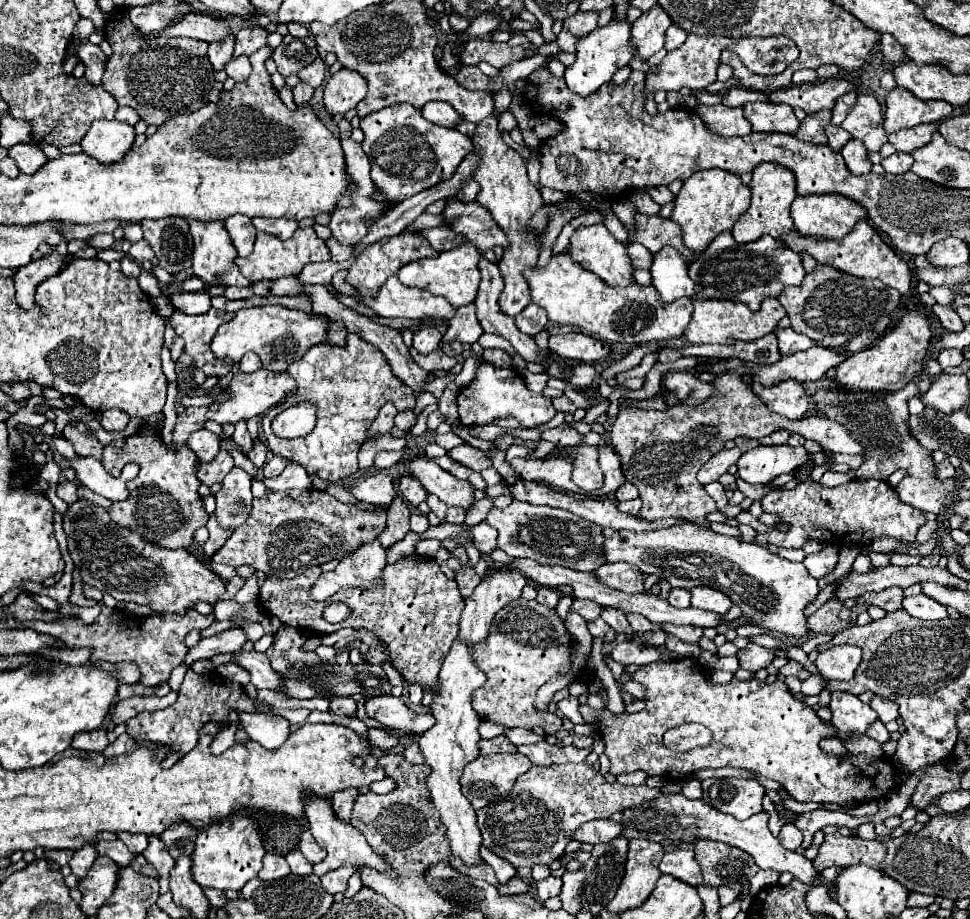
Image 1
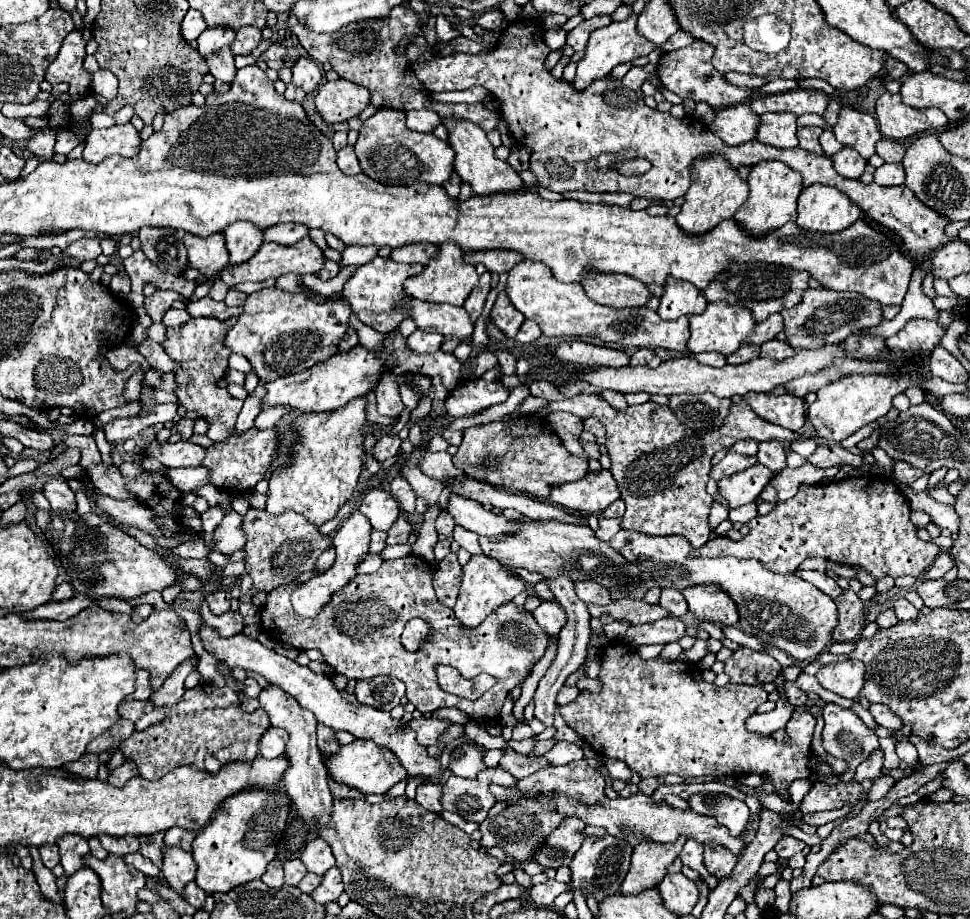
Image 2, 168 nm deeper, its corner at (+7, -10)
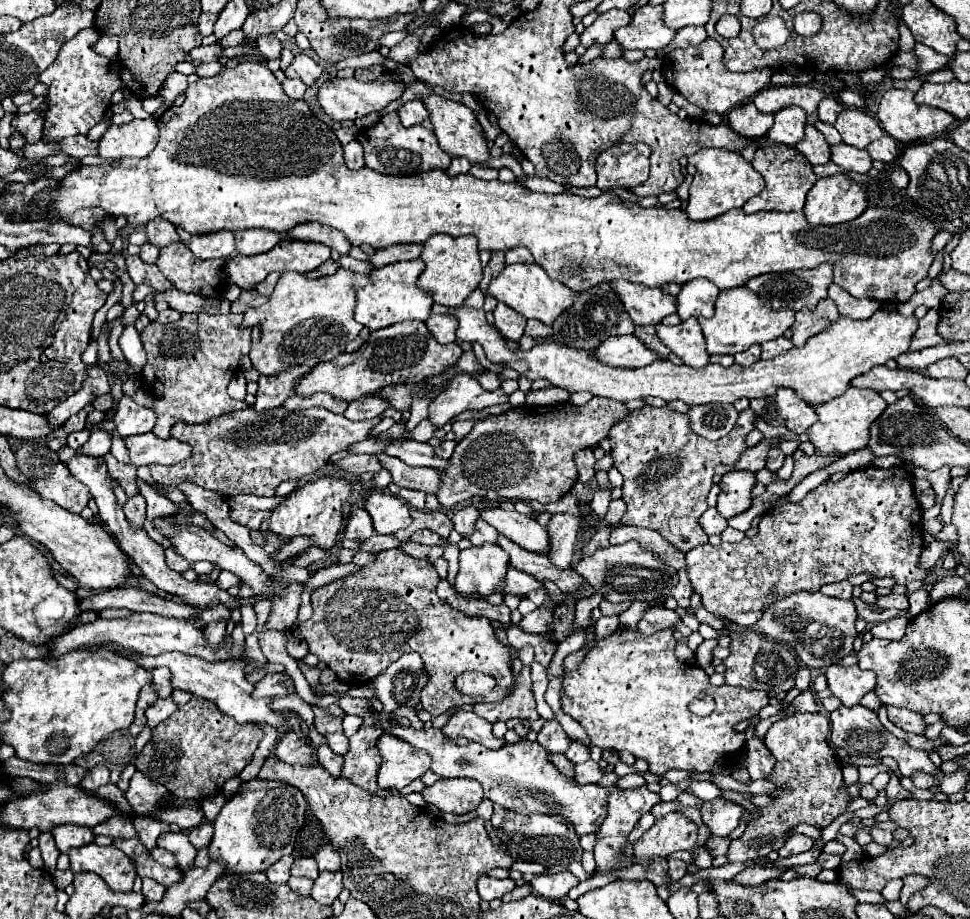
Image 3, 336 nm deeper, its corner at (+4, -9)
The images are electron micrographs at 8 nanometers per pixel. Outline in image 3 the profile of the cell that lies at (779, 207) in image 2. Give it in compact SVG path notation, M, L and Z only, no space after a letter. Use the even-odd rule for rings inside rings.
M764 142L762 148L756 150L756 156L752 160L752 166L756 172L762 174L766 186L764 190L750 198L744 204L744 212L800 212L804 208L804 200L808 190L814 186L814 182L818 180L818 176L812 172L812 164L806 162L806 158L802 158L802 154L798 154L796 148L790 146L782 146L782 144L774 144L774 142Z

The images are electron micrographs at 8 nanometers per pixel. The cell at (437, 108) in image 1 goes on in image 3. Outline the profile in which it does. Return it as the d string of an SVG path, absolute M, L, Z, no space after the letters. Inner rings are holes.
M412 100L412 102L406 102L406 104L400 106L398 116L400 116L400 122L404 126L416 126L416 124L422 124L424 120L428 120L430 118L430 112L424 106L424 102Z

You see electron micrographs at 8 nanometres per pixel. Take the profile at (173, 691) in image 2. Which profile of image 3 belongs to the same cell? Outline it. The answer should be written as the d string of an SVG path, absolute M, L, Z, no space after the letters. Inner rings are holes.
M172 696L164 698L164 700L158 700L154 702L148 710L146 710L146 720L148 720L148 726L154 728L156 724L164 722L166 718L170 718L174 714L174 710L178 708L178 704L172 700Z

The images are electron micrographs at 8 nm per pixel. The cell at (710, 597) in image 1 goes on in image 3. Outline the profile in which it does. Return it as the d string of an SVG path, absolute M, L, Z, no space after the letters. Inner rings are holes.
M866 466L846 474L838 482L822 482L800 502L772 508L762 516L760 530L754 538L744 538L736 544L722 542L720 546L696 546L686 552L686 572L694 592L702 596L702 606L708 612L740 626L754 626L762 616L762 608L770 602L772 590L776 590L778 596L798 590L820 590L820 586L846 580L852 574L870 574L876 578L890 576L896 584L904 586L912 580L924 580L928 572L920 566L924 548L922 532L920 504L912 490L912 474L904 466L886 470Z

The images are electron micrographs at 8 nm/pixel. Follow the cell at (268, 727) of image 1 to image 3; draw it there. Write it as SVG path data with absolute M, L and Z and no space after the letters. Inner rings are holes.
M294 732L282 734L274 748L274 756L286 764L310 764L314 762L312 748L302 742L302 738L296 738Z

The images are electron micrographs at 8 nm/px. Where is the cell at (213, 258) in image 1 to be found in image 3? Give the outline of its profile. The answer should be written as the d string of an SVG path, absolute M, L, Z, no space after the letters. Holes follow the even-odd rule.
M178 228L180 240L192 250L196 258L212 260L212 258L226 258L234 254L234 236L232 232L214 232L214 234L188 234L186 230Z

